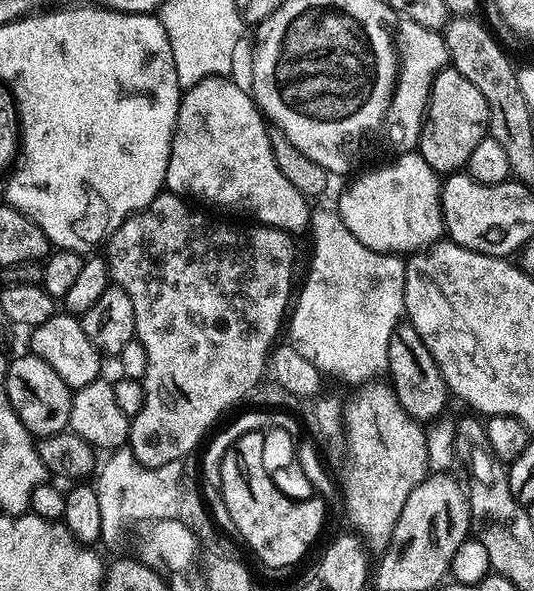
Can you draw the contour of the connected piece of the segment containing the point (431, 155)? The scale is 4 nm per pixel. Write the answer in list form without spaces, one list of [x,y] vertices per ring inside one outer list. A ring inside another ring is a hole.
[[[454,67],[441,70],[433,79],[431,84],[431,98],[427,100],[427,112],[423,118],[423,130],[419,132],[419,144],[417,152],[433,167],[440,175],[450,175],[460,172],[466,166],[469,155],[477,148],[477,143],[481,143],[483,137],[488,136],[491,116],[489,107],[485,103],[485,95],[465,79]]]

